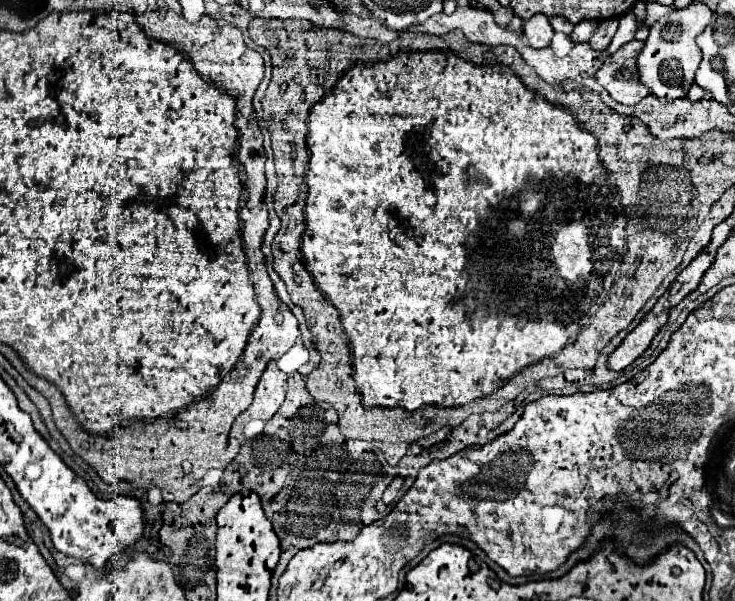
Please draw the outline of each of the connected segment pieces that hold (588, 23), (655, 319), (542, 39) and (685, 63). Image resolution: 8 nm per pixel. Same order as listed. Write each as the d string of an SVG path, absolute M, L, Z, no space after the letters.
M582 20L582 22L578 22L578 24L574 26L570 38L574 40L574 44L578 44L578 42L588 42L588 36L592 36L594 28L596 28L596 22L592 22L592 20Z
M666 292L660 296L656 306L648 312L648 316L642 318L642 322L624 338L624 342L610 354L608 364L612 370L624 370L630 366L652 342L652 338L660 332L660 328L668 322L668 314L672 310L672 300L674 294Z
M536 14L536 16L532 16L530 20L524 22L524 32L522 32L522 34L526 36L526 40L528 40L530 46L534 46L534 48L544 48L544 46L550 44L550 40L552 40L552 36L554 36L554 30L552 30L552 26L550 26L548 16Z
M692 2L684 10L674 10L662 18L658 18L650 26L648 40L642 52L636 58L636 68L640 82L650 88L650 92L662 102L668 104L676 98L686 98L690 86L694 84L694 74L702 62L702 52L696 44L696 36L704 32L710 24L712 12L702 2Z

